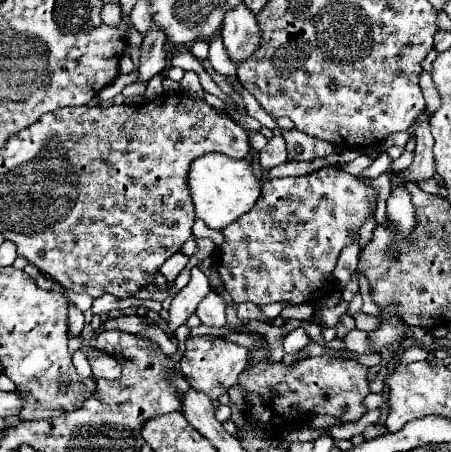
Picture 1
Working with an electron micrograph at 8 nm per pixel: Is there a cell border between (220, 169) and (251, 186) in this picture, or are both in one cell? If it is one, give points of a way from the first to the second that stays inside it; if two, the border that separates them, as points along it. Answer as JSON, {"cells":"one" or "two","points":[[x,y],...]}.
{"cells":"one","points":[[247,184]]}

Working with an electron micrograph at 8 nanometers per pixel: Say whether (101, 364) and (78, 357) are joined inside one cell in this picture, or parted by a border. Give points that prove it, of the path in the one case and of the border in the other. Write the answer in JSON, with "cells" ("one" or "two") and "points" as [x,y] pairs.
{"cells":"two","points":[[84,352],[84,354],[87,356],[87,359],[89,360],[92,369],[92,378]]}

